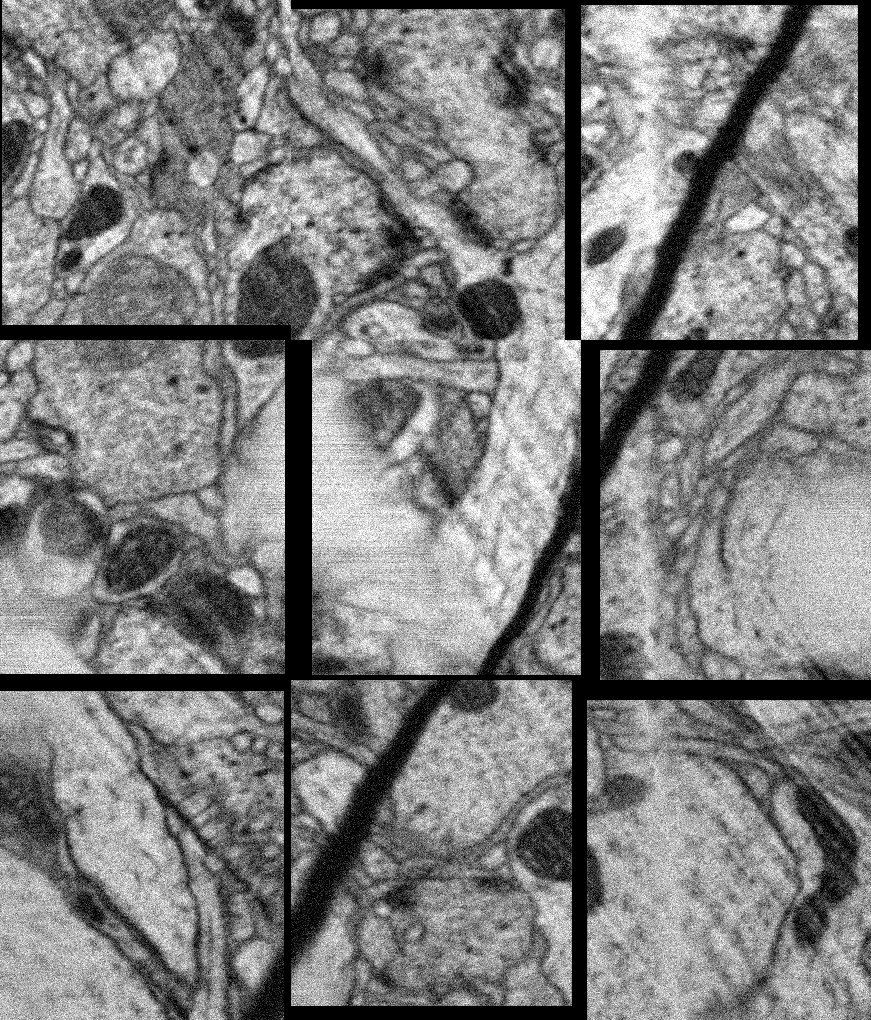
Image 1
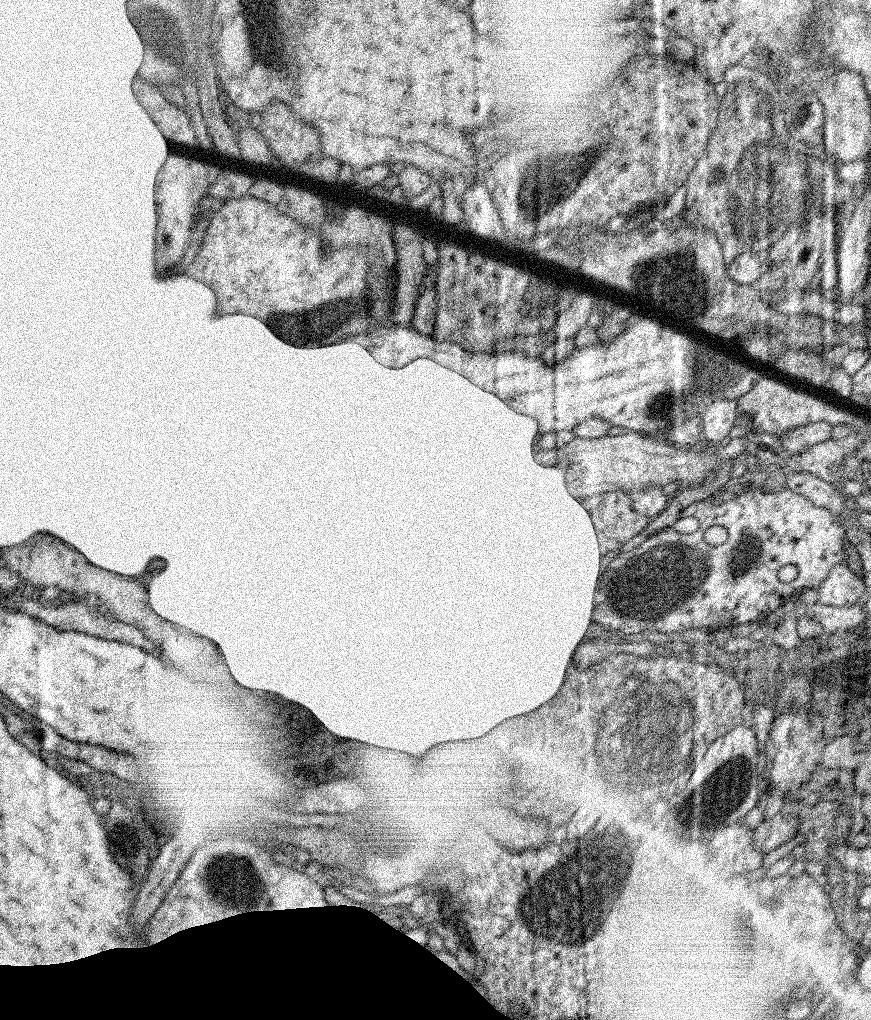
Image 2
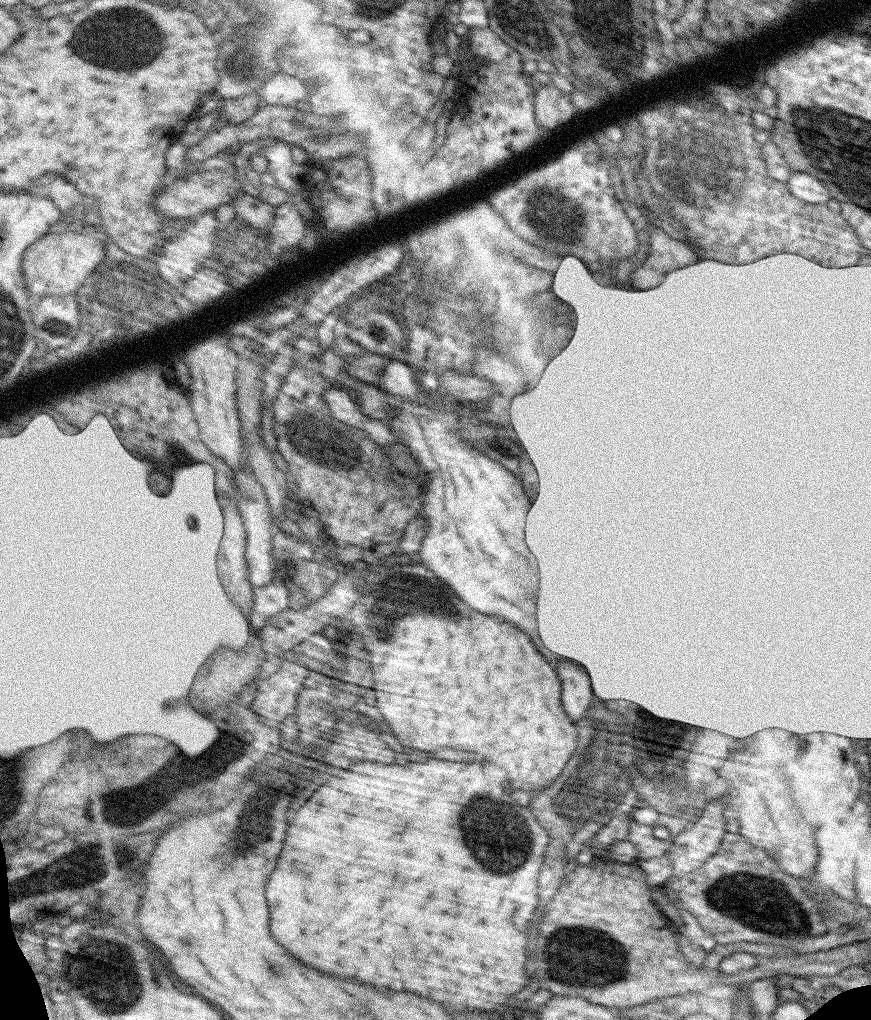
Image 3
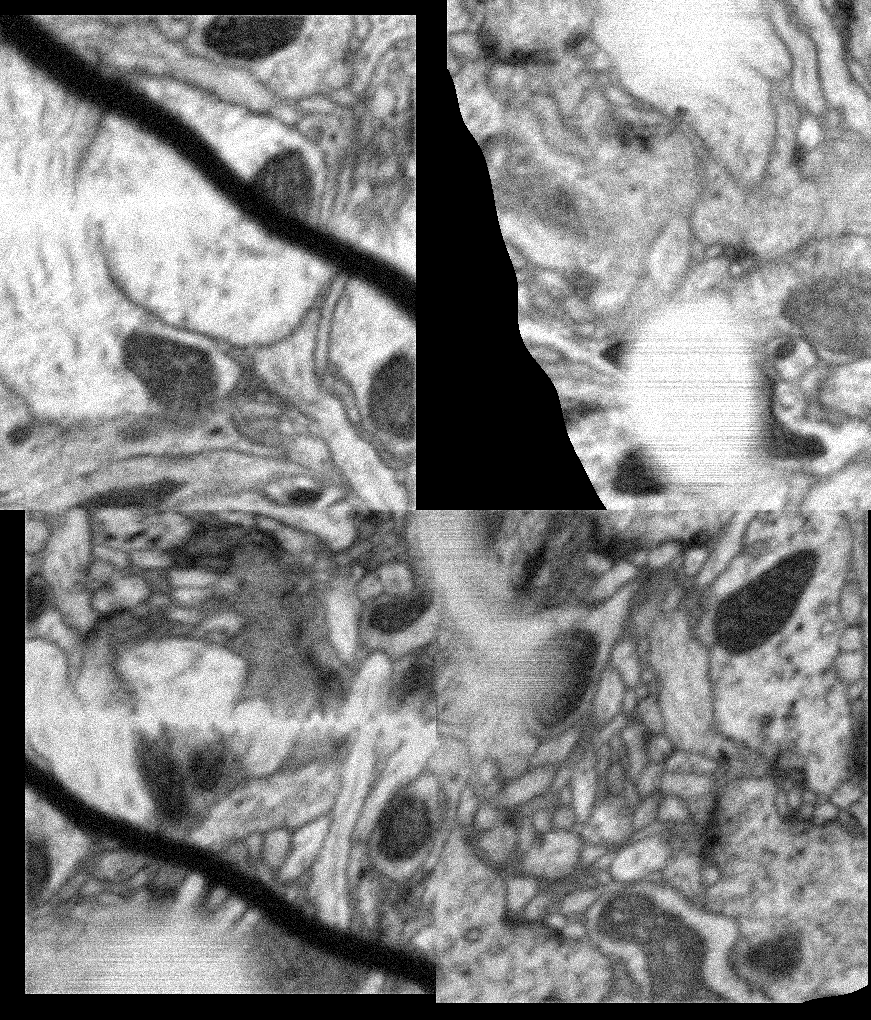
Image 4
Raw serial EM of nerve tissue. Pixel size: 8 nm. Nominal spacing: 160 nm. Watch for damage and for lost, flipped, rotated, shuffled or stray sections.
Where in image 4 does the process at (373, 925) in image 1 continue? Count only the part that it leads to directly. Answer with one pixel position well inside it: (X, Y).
(31, 532)

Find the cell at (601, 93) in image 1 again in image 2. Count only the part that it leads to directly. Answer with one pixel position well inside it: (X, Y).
(865, 382)

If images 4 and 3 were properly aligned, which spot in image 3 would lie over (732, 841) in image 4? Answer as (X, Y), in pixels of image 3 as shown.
(378, 60)

